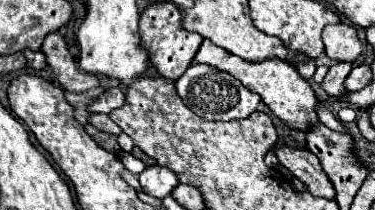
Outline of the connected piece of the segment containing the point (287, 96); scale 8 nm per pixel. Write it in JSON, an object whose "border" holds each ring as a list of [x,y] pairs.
{"border":[[[204,39],[192,63],[194,65],[206,63],[206,65],[212,65],[212,67],[226,71],[226,73],[234,75],[236,79],[240,79],[242,85],[246,85],[246,89],[258,93],[262,97],[262,101],[268,105],[268,109],[292,131],[308,133],[314,125],[320,125],[320,117],[318,117],[318,111],[316,111],[320,103],[316,99],[314,89],[310,87],[310,83],[306,79],[300,77],[296,67],[288,65],[282,59],[266,59],[266,61],[260,61],[260,63],[248,63],[244,59],[238,59],[236,55],[230,55],[228,51],[222,51],[222,47],[216,47],[208,39]]]}

